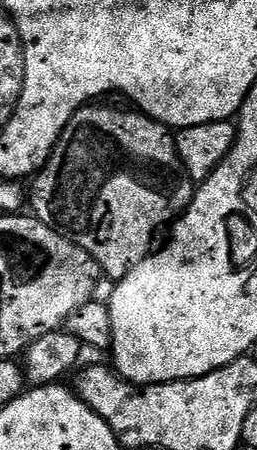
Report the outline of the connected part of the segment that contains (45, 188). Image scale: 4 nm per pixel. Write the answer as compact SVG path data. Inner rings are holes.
M88 104L74 114L69 120L69 124L63 130L59 142L51 152L50 158L47 159L47 165L42 167L34 175L31 190L29 186L29 206L32 206L34 217L44 222L49 228L53 228L57 233L63 234L70 242L76 242L81 249L91 257L92 260L99 265L100 271L105 272L114 280L121 280L128 274L130 270L134 270L146 260L152 253L151 241L155 238L159 226L166 227L168 224L174 223L176 219L182 215L187 209L187 205L191 203L193 197L193 183L191 177L187 175L187 169L183 166L181 156L177 152L177 144L175 143L175 134L172 127L159 122L155 118L151 118L148 114L140 112L138 109L118 110L115 106L99 106L103 104Z

